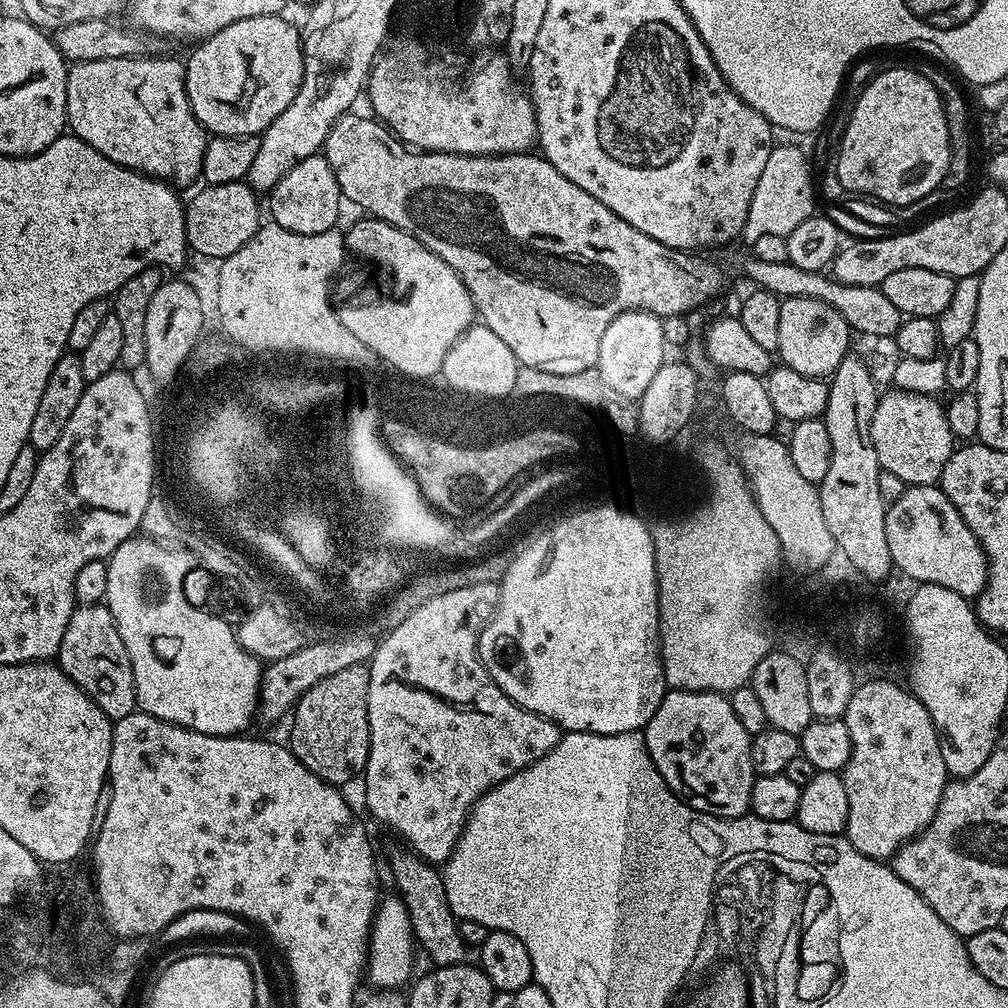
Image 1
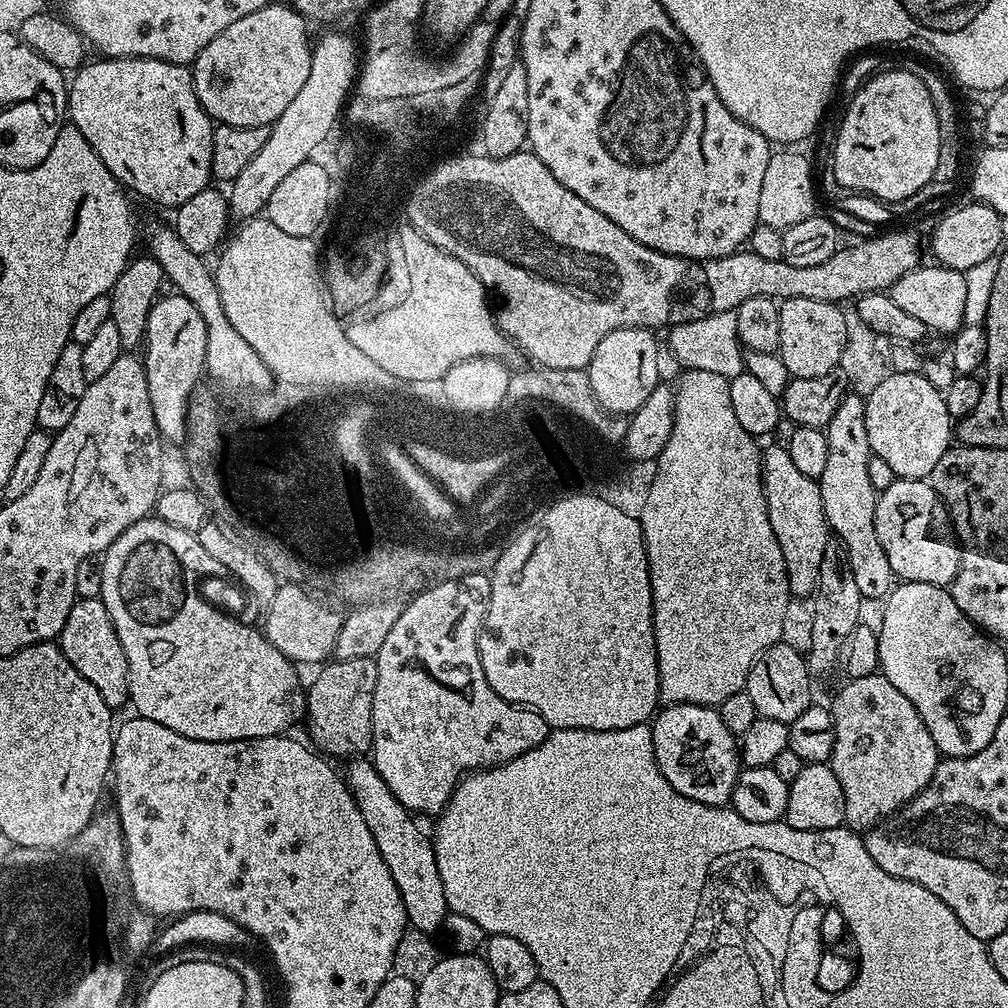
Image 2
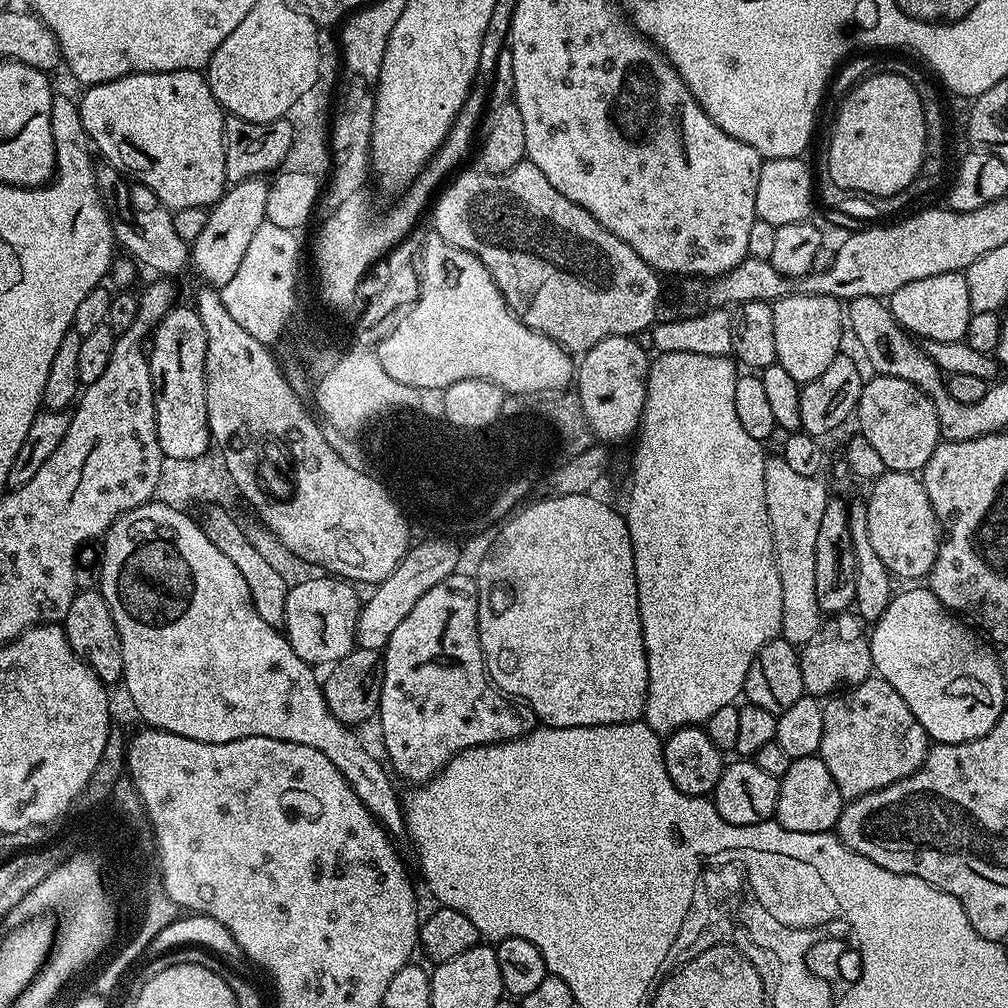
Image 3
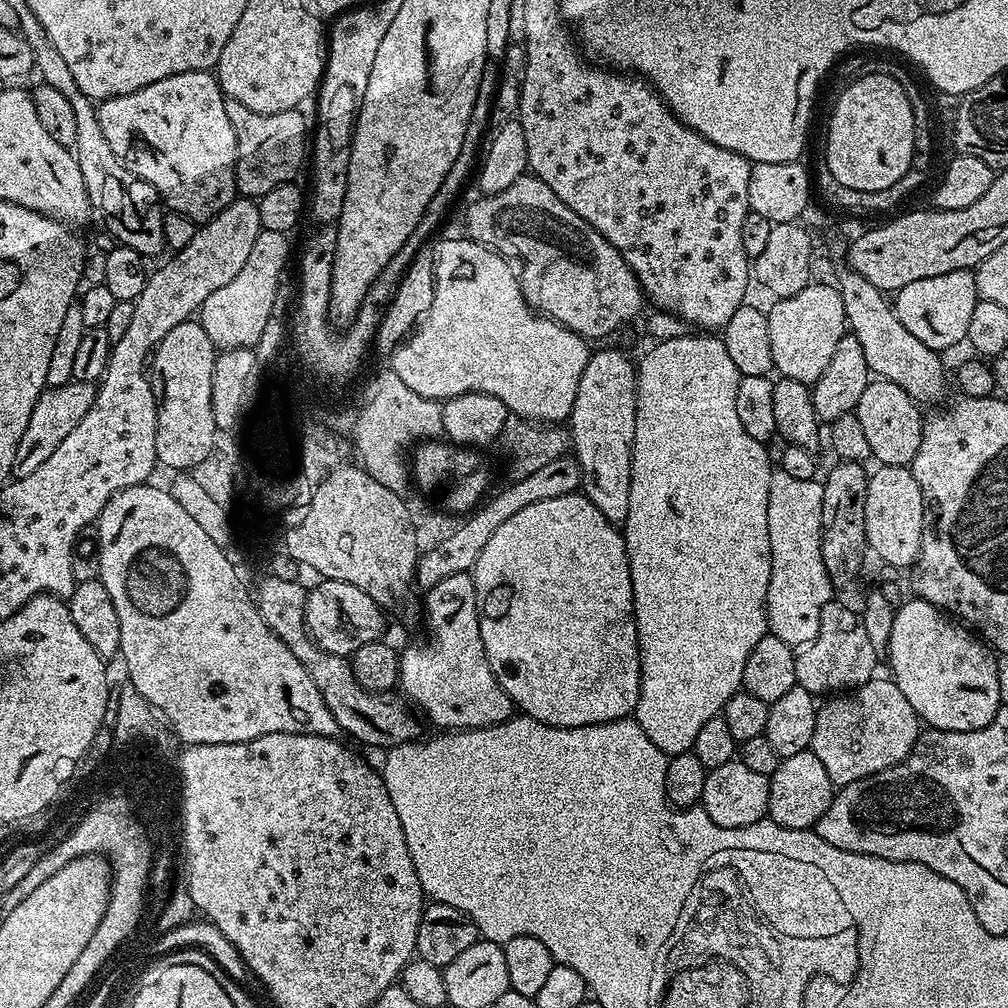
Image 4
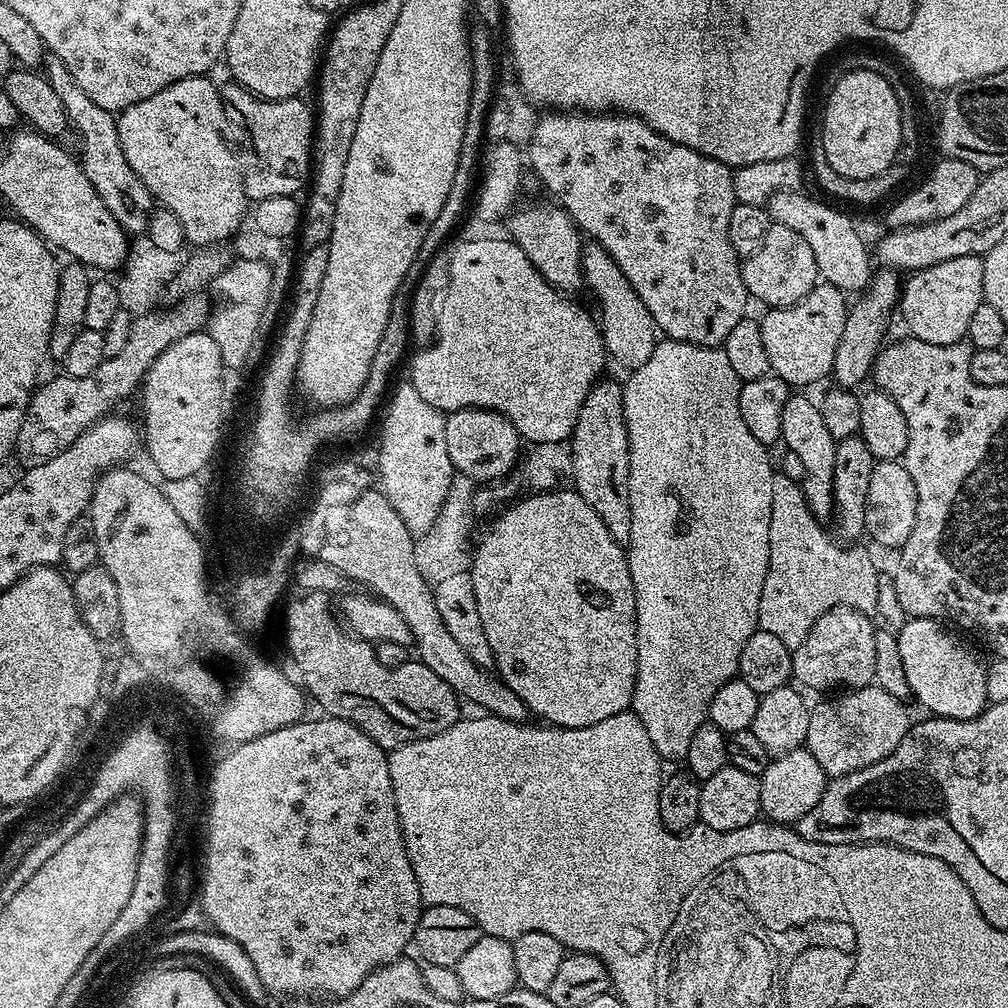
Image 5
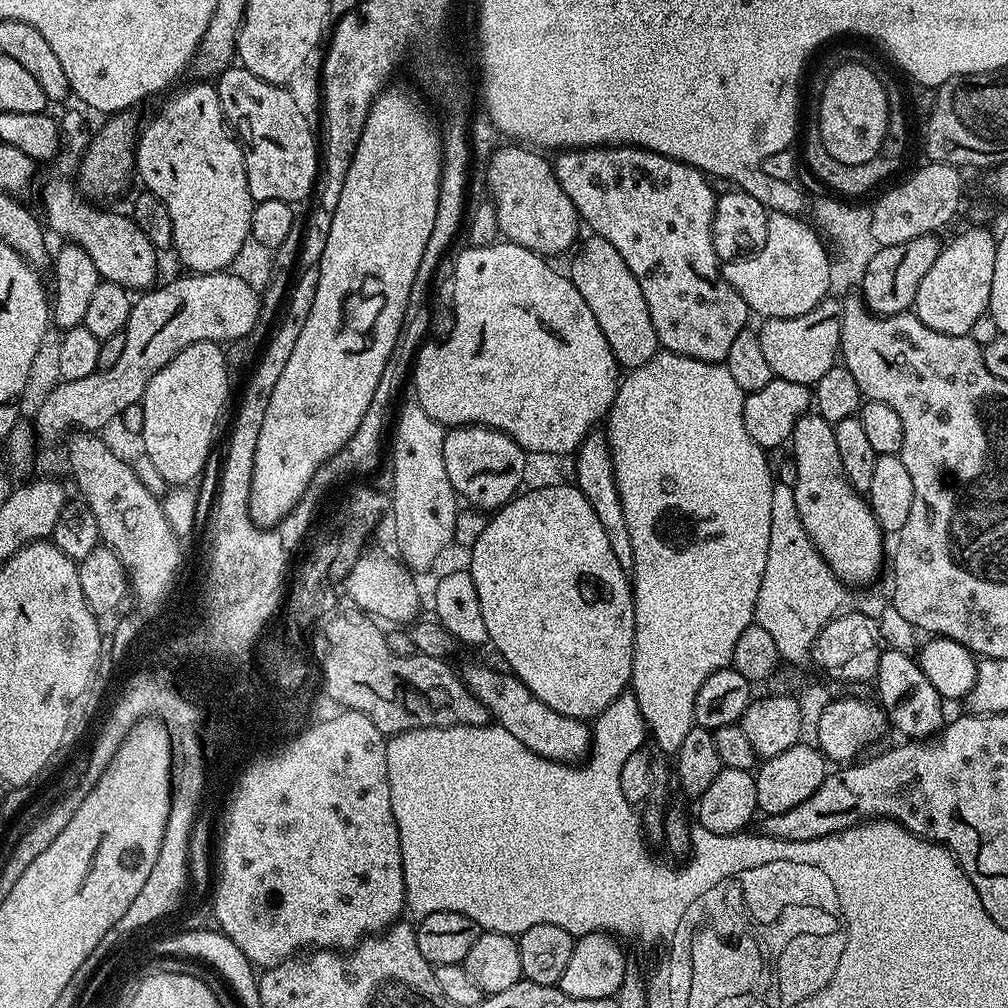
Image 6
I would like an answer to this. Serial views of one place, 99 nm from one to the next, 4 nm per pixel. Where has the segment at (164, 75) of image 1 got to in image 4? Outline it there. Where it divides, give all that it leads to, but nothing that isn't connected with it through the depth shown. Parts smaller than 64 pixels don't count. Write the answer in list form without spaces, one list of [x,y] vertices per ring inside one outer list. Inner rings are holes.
[[[211,71],[187,72],[162,78],[162,82],[150,82],[134,94],[122,94],[118,98],[103,101],[97,107],[98,122],[106,142],[114,150],[118,162],[128,172],[141,176],[160,195],[161,201],[171,211],[181,212],[191,220],[203,222],[217,216],[231,200],[237,199],[236,190],[236,135],[226,114],[226,97],[220,90],[220,81]]]

